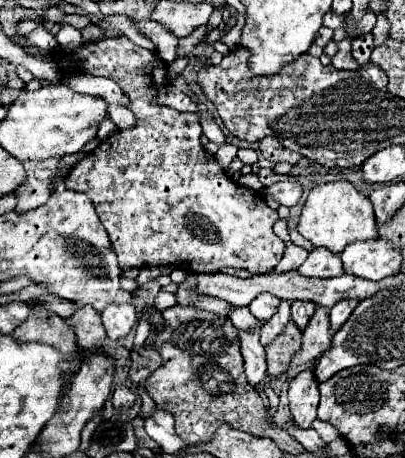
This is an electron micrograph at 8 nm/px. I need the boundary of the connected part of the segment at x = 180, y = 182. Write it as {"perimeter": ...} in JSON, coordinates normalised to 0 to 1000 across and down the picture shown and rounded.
{"perimeter":[[[289,81],[240,94],[210,94],[185,116],[146,111],[136,120],[141,138],[165,129],[190,133],[190,151],[200,159],[284,172],[319,207],[319,238],[343,264],[338,277],[289,286],[269,303],[259,303],[235,330],[210,338],[210,347],[195,352],[160,386],[160,404],[170,413],[200,417],[225,434],[294,561],[294,583],[348,587],[378,579],[432,579],[477,596],[536,596],[551,583],[580,583],[610,587],[625,600],[674,592],[709,539],[704,526],[674,509],[684,461],[659,452],[654,434],[635,417],[590,408],[570,386],[560,386],[531,343],[496,321],[496,273],[481,247],[447,247],[373,225],[373,216],[388,207],[388,194],[417,177],[412,142],[398,133],[398,124],[383,111],[333,103],[314,81]]]}

